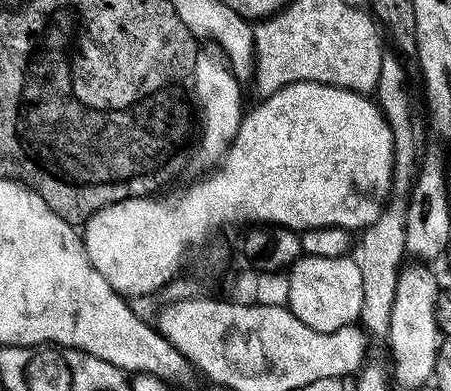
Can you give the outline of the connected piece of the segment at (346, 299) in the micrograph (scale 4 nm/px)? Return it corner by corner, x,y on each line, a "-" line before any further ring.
303,254
289,267
289,296
286,305
309,328
317,332
333,332
342,326
350,326
359,317
362,308
361,271
351,256
334,258
333,256
313,256

